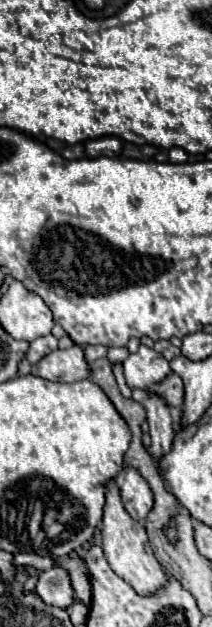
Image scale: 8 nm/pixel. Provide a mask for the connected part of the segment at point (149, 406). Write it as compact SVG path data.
M132 389L132 399L142 403L148 411L148 425L150 425L150 447L148 453L150 457L160 463L160 459L172 449L172 441L176 435L176 429L172 427L172 417L170 417L170 407L162 403L162 399L154 399L154 395L146 395L142 389Z

